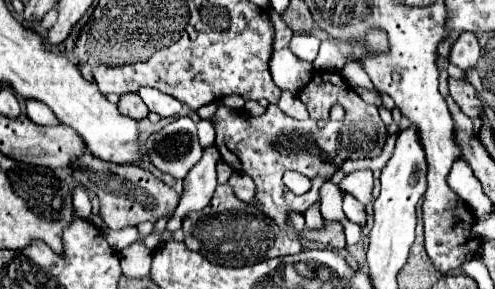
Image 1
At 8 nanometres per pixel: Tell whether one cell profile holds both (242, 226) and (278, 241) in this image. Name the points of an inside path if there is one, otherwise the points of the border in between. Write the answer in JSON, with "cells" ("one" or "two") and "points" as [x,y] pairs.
{"cells":"one","points":[[280,236]]}

